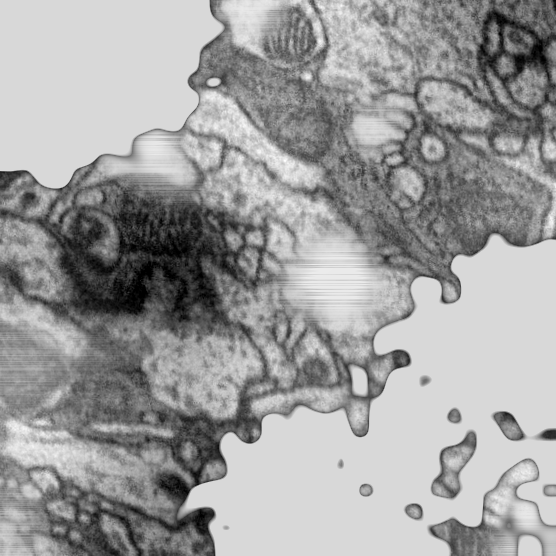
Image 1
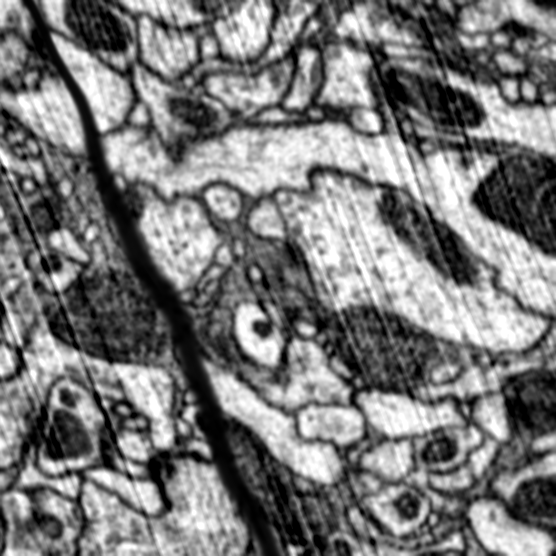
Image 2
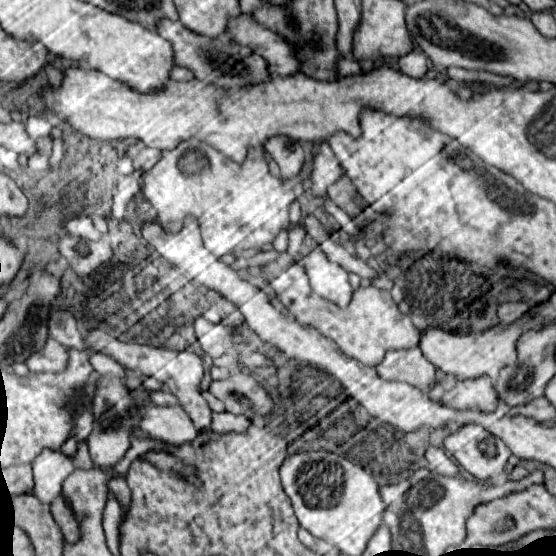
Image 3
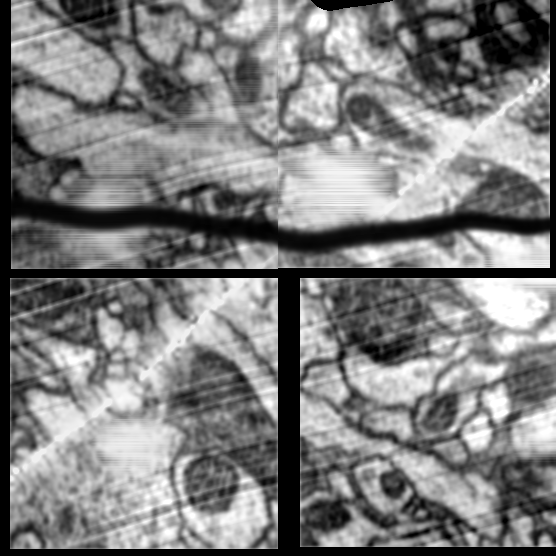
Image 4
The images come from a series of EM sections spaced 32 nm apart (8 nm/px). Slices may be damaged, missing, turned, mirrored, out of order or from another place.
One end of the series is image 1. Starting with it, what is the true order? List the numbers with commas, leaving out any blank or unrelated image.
1, 4, 3, 2

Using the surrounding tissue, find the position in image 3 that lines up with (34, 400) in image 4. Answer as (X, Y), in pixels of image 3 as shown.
(143, 414)

